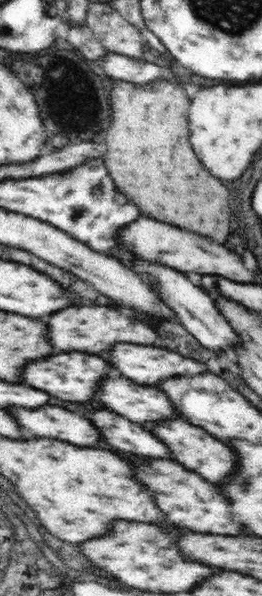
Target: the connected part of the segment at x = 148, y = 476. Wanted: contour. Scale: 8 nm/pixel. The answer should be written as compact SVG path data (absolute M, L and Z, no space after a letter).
M147 459L145 463L133 469L137 483L145 485L151 491L151 497L159 505L159 509L167 515L167 519L179 527L193 529L193 531L207 531L215 535L239 535L241 523L231 521L231 513L227 501L219 491L203 481L197 473L187 471L185 467L177 465L169 459Z

